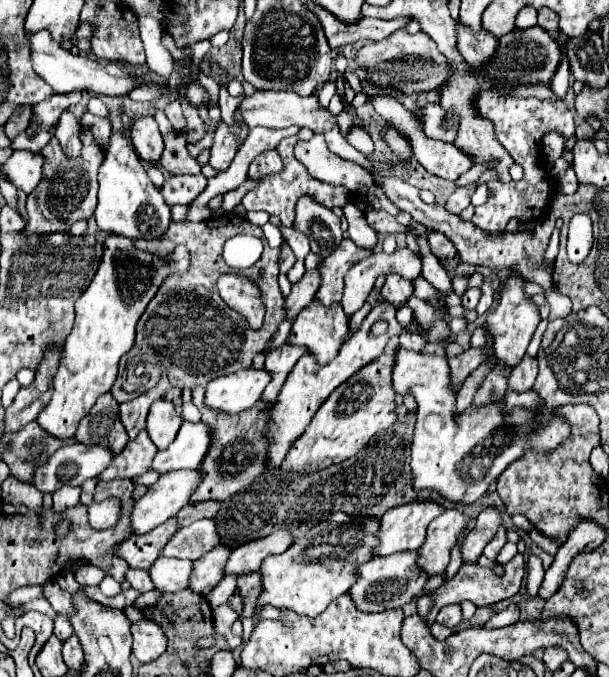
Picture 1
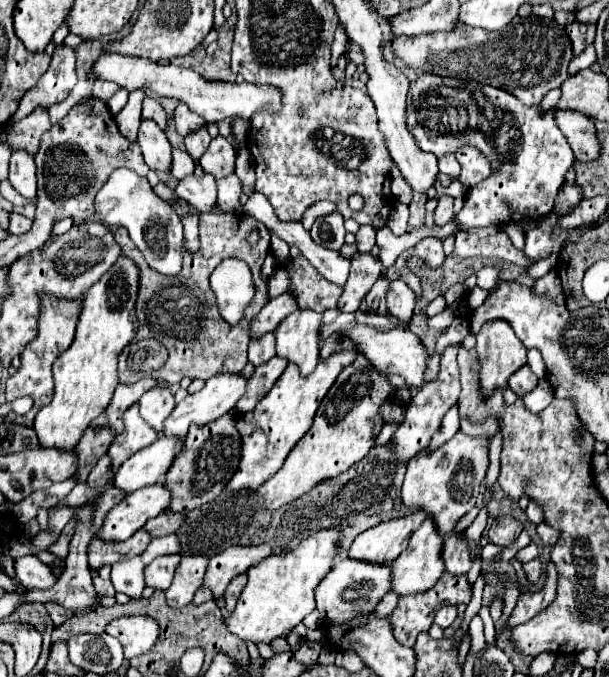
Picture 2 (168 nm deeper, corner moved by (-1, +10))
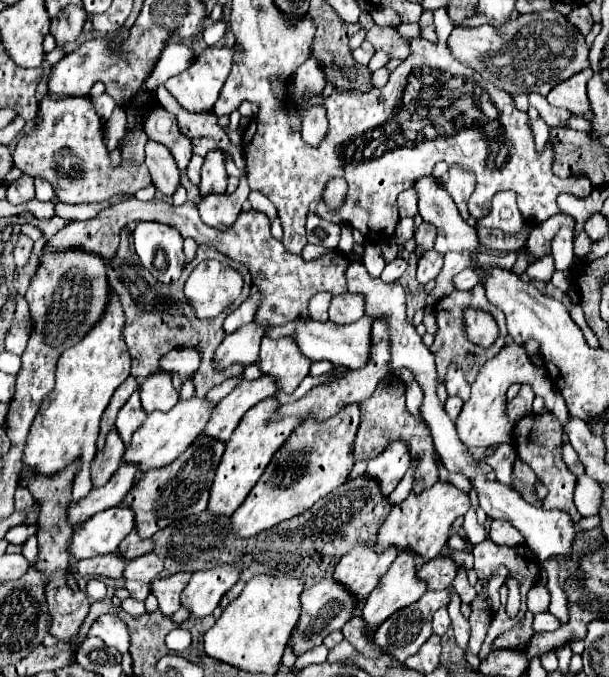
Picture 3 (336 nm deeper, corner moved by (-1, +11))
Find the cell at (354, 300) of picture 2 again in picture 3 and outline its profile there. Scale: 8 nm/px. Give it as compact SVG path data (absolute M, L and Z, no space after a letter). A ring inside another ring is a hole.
M341 293L331 299L329 307L329 319L333 323L349 323L357 321L365 315L365 295L361 293Z

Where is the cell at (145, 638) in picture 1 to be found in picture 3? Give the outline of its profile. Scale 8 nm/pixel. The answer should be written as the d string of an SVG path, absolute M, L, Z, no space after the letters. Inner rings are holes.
M101 615L95 621L95 625L91 625L89 635L101 637L105 641L105 645L115 647L121 653L127 653L127 649L131 647L129 629L117 615Z

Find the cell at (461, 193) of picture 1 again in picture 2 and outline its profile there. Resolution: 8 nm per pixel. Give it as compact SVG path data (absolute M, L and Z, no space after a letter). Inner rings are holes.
M441 196L439 206L435 208L433 214L433 224L435 226L445 226L449 220L453 220L453 198L451 196Z

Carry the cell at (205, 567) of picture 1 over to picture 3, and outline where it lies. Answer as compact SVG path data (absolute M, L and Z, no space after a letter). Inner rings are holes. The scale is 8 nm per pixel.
M183 571L183 573L175 573L171 577L153 581L151 591L159 599L159 609L163 615L171 617L181 607L181 591L189 583L191 575L193 575L191 571Z

